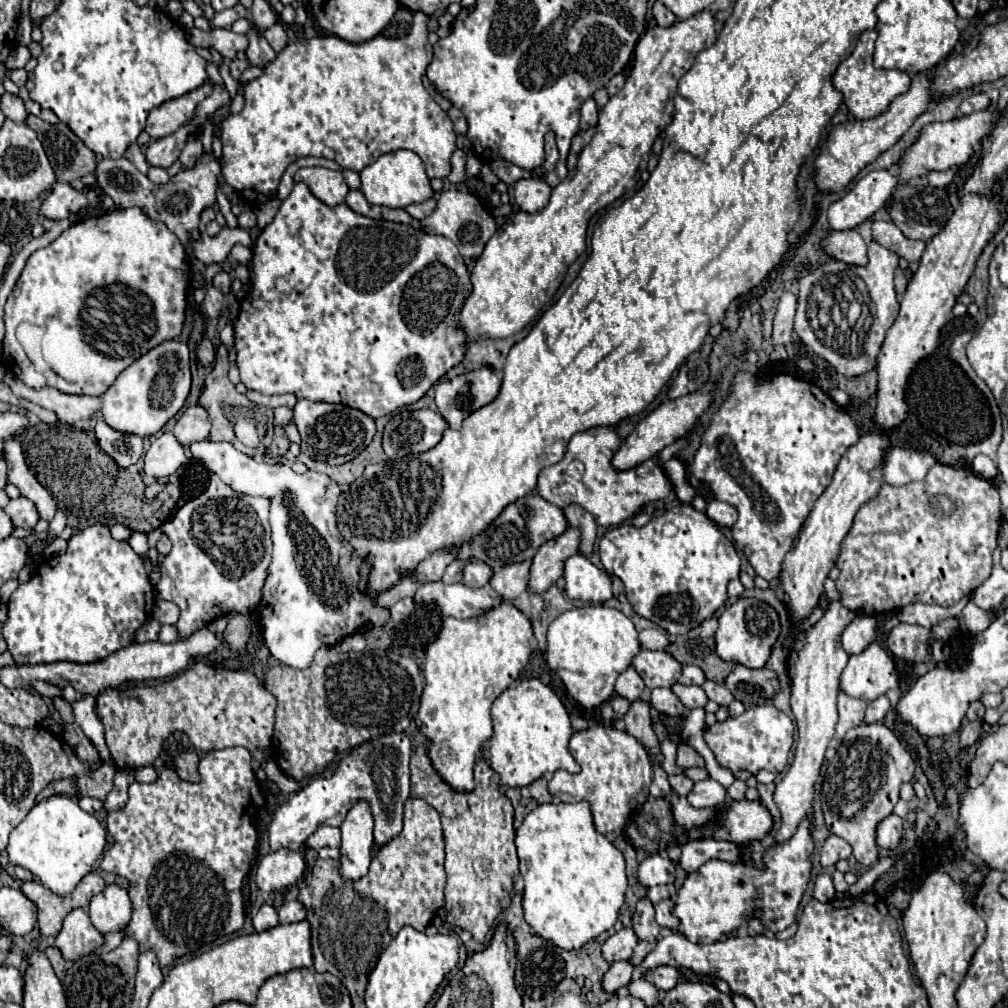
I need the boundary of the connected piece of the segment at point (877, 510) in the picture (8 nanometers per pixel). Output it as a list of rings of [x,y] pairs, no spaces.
[[[935,464],[919,482],[905,486],[883,484],[879,494],[859,508],[853,528],[841,544],[837,558],[841,574],[835,582],[841,604],[853,612],[871,616],[897,612],[913,602],[953,606],[991,574],[999,526],[1001,502],[997,488],[985,478],[977,478],[967,468]]]

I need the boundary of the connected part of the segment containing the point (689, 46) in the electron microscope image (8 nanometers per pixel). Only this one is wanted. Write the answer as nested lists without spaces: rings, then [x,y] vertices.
[[[703,10],[687,20],[681,20],[669,28],[651,28],[647,30],[641,40],[635,46],[635,58],[629,78],[625,80],[625,86],[609,98],[609,102],[599,110],[599,124],[597,132],[591,138],[591,142],[581,150],[577,168],[571,172],[559,186],[553,188],[549,204],[531,214],[531,212],[515,212],[509,218],[505,228],[496,232],[495,236],[487,242],[483,254],[477,258],[471,284],[473,292],[465,300],[461,310],[461,326],[465,328],[469,340],[479,340],[481,336],[491,338],[507,338],[519,330],[523,330],[535,314],[545,306],[555,292],[559,290],[567,268],[577,260],[579,254],[585,250],[585,234],[587,234],[587,222],[594,214],[599,213],[615,202],[627,188],[629,180],[640,170],[645,170],[651,154],[651,146],[659,134],[661,128],[665,128],[671,120],[671,98],[675,96],[679,78],[695,64],[695,58],[701,50],[713,46],[717,40],[715,32],[715,20],[713,14]]]

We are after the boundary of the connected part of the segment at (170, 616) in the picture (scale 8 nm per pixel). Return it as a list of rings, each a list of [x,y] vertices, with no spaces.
[[[157,600],[155,610],[153,610],[153,618],[159,624],[175,624],[179,620],[179,608],[177,608],[177,604],[173,604],[169,600]]]

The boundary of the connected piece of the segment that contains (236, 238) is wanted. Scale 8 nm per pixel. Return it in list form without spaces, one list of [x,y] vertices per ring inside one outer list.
[[[223,226],[216,236],[211,237],[202,233],[195,242],[189,242],[189,252],[203,264],[213,264],[213,262],[223,262],[229,256],[231,248],[239,242],[243,246],[249,246],[251,244],[249,234],[241,228]]]

